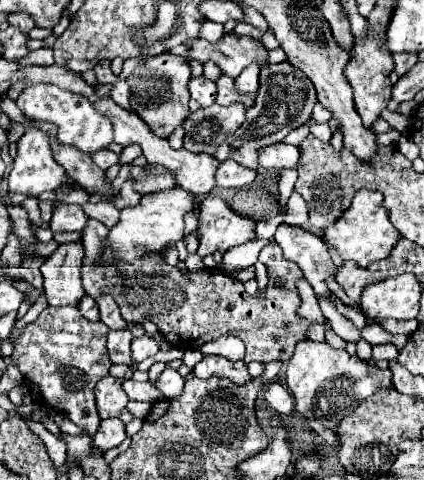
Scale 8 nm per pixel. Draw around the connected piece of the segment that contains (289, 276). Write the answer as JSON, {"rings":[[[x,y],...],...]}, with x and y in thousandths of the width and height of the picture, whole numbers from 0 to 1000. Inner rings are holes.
{"rings":[[[229,456],[205,460],[196,477],[200,535],[191,556],[200,610],[215,619],[257,610],[276,627],[285,644],[285,660],[295,669],[309,669],[309,673],[333,673],[337,665],[361,669],[408,723],[422,723],[422,727],[474,723],[512,702],[545,694],[554,702],[568,702],[568,710],[583,723],[578,756],[592,756],[592,752],[630,756],[649,748],[682,752],[691,744],[696,719],[719,706],[719,690],[733,673],[696,656],[710,631],[696,585],[710,577],[710,565],[686,544],[672,544],[663,515],[653,506],[634,506],[620,515],[616,548],[625,548],[639,560],[639,573],[667,577],[677,585],[672,598],[649,598],[639,590],[625,606],[590,615],[578,606],[573,590],[531,573],[517,560],[427,569],[417,556],[394,552],[375,525],[337,531],[318,548],[297,550],[274,540],[248,548],[241,542],[248,490],[252,490],[252,473],[238,460]],[[521,660],[526,665],[540,660],[531,673],[545,681],[540,690],[526,685]]]}

